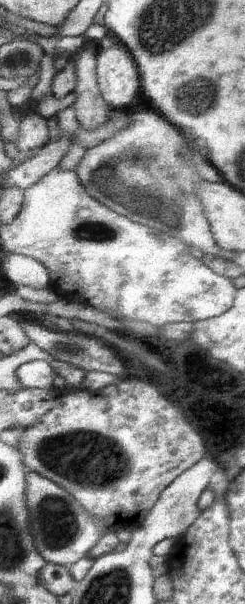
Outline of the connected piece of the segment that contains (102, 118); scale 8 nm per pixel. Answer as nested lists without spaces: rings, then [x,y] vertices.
[[[89,41],[85,47],[79,51],[75,61],[75,74],[77,84],[75,91],[79,102],[74,103],[72,107],[76,111],[77,121],[85,130],[96,130],[102,128],[110,119],[112,107],[101,96],[99,85],[97,83],[96,71],[96,41]]]

